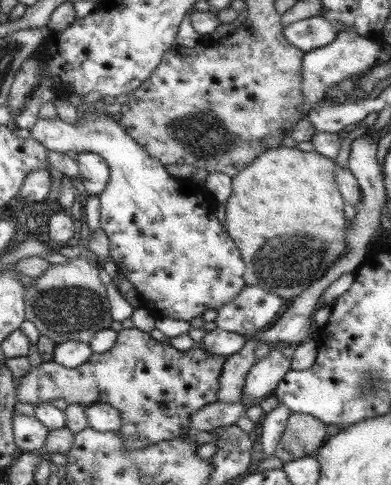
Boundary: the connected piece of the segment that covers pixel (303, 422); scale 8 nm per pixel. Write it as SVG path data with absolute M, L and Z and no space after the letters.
M290 412L285 428L275 444L273 455L282 463L304 456L313 457L326 437L323 422L308 415Z

